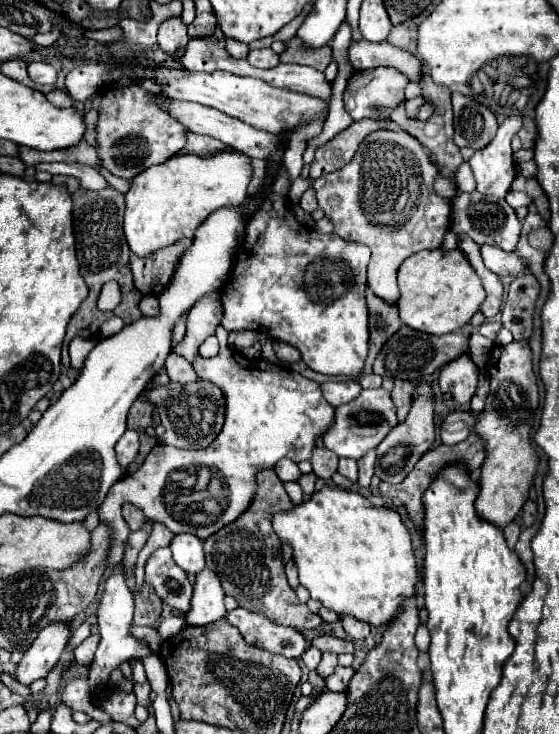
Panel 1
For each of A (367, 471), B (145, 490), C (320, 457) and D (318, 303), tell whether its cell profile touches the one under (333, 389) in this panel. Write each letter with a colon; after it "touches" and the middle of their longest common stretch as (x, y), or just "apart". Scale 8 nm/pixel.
A: apart
B: touches (325, 398)
C: apart
D: touches (357, 382)

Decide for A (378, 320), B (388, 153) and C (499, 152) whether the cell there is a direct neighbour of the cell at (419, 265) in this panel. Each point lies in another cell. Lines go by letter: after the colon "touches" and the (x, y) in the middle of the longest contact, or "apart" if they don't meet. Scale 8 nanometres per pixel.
A: touches (398, 314)
B: touches (402, 262)
C: apart

